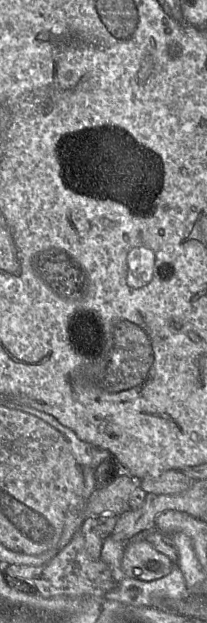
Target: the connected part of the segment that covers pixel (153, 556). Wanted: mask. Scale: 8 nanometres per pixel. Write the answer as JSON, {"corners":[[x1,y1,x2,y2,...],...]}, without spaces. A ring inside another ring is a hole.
{"corners":[[132,540,124,548,121,566,130,578,154,581,168,575,173,562,146,540]]}

